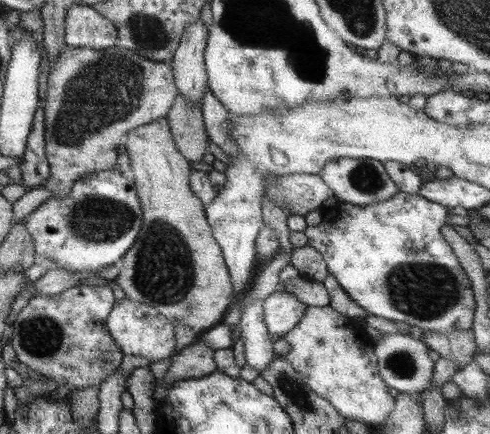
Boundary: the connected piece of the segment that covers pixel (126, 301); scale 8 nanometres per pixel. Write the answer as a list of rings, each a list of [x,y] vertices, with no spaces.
[[[125,297],[115,302],[106,320],[106,328],[123,354],[141,356],[155,363],[175,354],[176,335],[170,323],[170,319],[165,318],[155,308]]]

